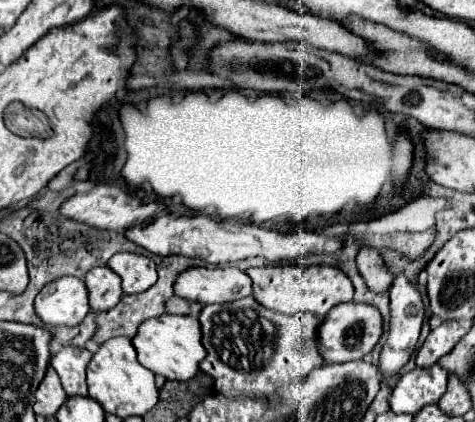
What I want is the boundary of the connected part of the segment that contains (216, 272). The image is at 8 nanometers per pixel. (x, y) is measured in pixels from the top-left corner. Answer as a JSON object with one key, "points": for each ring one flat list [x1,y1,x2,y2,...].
{"points":[[199,266,181,272,175,280,175,294,201,306,233,302,251,292,251,278,235,266]]}

